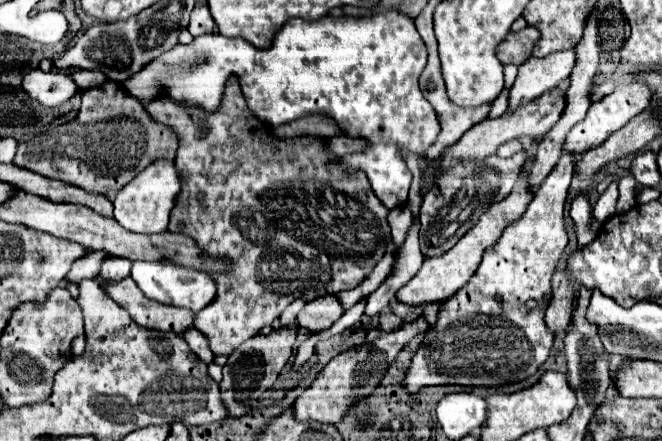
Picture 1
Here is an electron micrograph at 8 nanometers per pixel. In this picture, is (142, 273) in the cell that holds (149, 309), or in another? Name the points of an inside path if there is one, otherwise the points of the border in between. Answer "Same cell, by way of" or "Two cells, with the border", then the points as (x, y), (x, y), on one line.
Two cells, with the border (131, 277), (148, 298), (160, 301), (162, 304), (187, 308), (195, 313)

